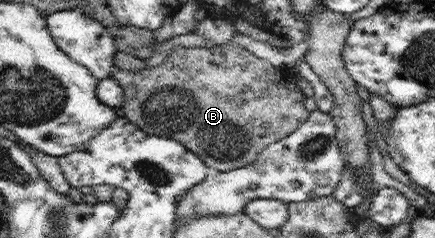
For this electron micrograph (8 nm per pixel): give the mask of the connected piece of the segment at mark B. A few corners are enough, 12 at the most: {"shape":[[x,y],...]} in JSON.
{"shape":[[238,43],[111,76],[124,116],[230,171],[306,121]]}

